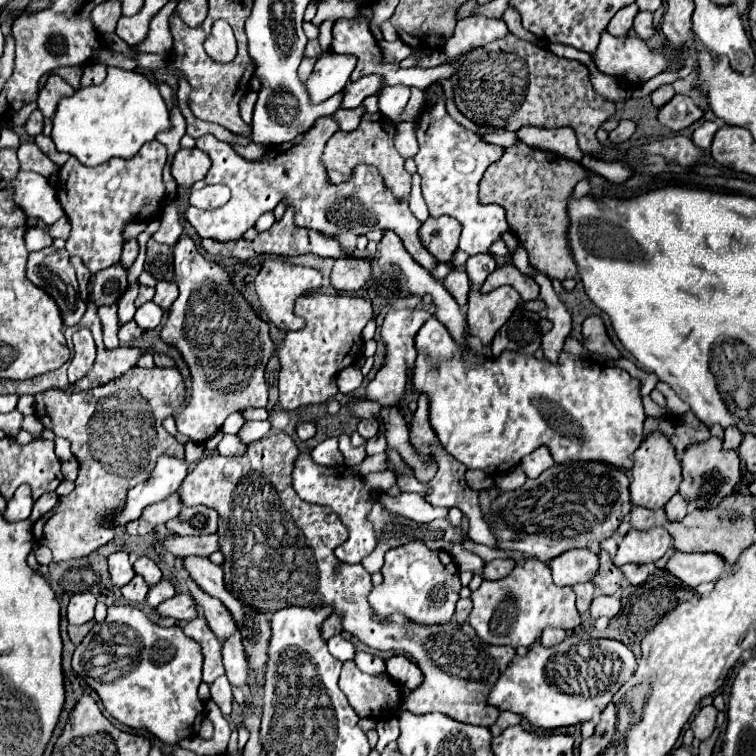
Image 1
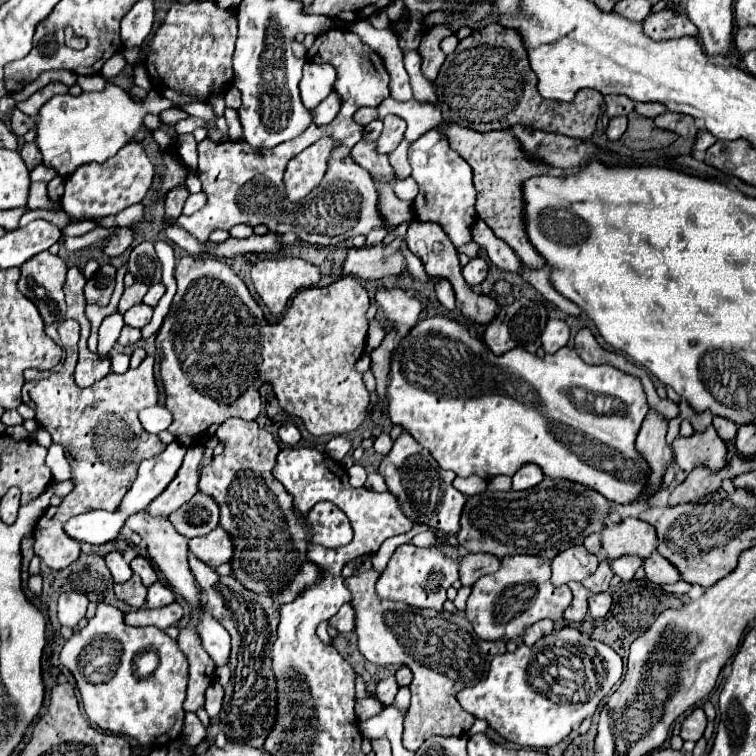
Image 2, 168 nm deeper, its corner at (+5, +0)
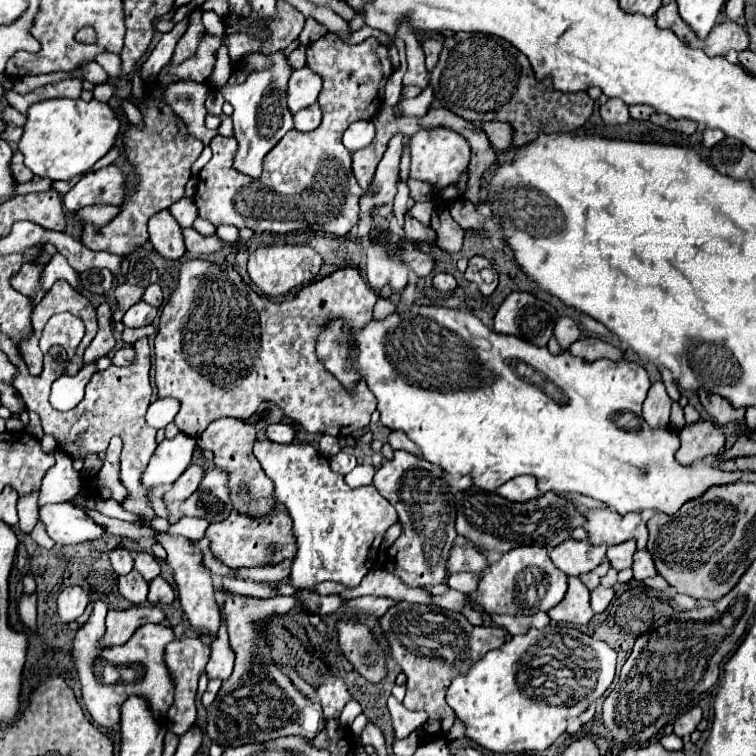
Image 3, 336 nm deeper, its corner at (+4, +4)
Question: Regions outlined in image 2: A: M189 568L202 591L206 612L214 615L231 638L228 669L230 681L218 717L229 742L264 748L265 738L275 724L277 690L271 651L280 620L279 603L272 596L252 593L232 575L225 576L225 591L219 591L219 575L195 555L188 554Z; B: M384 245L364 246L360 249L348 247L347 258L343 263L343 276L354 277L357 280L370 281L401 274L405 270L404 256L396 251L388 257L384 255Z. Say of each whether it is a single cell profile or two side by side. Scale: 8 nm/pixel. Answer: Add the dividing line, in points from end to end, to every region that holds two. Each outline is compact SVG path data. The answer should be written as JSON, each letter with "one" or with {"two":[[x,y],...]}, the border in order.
{"A":"one","B":"one"}

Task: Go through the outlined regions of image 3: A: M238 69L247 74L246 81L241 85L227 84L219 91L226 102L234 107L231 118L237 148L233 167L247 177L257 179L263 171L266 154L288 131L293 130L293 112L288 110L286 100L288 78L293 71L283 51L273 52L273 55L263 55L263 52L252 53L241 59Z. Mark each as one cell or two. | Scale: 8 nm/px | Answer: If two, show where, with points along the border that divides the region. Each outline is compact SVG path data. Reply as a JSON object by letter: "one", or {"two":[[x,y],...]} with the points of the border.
{"A":"one"}

